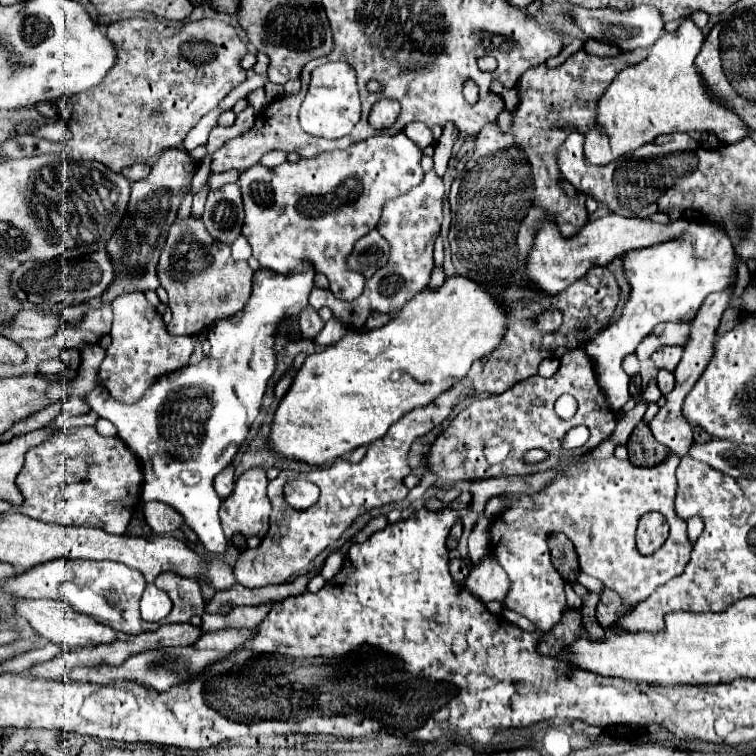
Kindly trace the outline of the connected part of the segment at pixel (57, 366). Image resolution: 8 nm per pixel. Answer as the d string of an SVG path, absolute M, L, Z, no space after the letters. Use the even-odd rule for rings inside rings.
M60 360L44 361L40 363L38 369L41 374L45 375L59 374L65 369L65 365Z

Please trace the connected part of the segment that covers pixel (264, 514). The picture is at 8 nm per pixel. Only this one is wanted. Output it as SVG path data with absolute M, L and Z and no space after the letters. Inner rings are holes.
M249 469L245 471L237 483L235 483L235 493L231 495L231 499L225 499L222 501L219 516L224 534L228 540L231 539L231 535L235 531L243 533L245 537L251 537L251 535L257 535L257 537L263 537L269 529L269 515L271 515L272 504L267 497L267 475L265 475L265 469Z

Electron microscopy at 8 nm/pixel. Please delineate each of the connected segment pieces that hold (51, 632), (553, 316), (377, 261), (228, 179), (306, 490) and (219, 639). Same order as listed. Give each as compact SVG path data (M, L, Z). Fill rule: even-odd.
M13 599L13 607L15 613L23 619L27 619L31 623L31 627L45 637L47 641L59 643L63 647L71 647L71 649L81 649L81 647L93 647L93 645L101 645L101 643L113 643L119 639L119 633L115 629L109 629L107 625L101 625L99 621L95 621L93 617L85 617L83 613L77 613L71 605L65 605L61 601L53 601L53 599Z
M547 309L537 315L537 325L543 325L543 333L550 334L558 331L563 322L563 313L559 309Z
M373 229L373 233L357 241L353 253L349 255L349 267L353 271L363 273L369 279L377 269L385 265L387 259L389 259L389 243L385 241L385 237L377 233L377 229Z
M236 169L223 173L212 174L209 176L206 185L209 187L209 190L217 189L225 184L237 182L240 174L241 172Z
M295 479L285 485L285 499L295 509L307 509L319 499L319 489L305 479Z
M221 629L215 633L205 633L195 641L195 649L215 649L215 651L223 651L229 653L231 649L235 649L235 645L241 645L241 639L249 639L253 637L255 629Z

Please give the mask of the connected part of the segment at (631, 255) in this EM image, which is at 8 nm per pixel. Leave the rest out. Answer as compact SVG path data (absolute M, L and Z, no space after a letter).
M691 223L687 233L679 239L673 239L673 241L667 241L661 245L653 245L653 247L645 247L645 249L627 251L621 257L623 271L625 271L625 275L629 275L629 285L631 285L629 299L623 305L621 319L617 323L611 323L609 327L605 327L603 333L597 333L597 337L593 337L593 341L587 341L587 347L585 347L585 351L589 353L589 357L595 363L597 381L599 381L611 409L621 411L621 407L631 397L629 395L629 375L621 367L623 359L627 355L635 353L635 347L639 345L639 341L647 333L651 333L655 325L669 323L669 321L671 323L689 323L689 321L693 321L693 317L697 315L697 309L703 305L703 301L709 293L731 289L731 285L735 281L735 267L733 267L735 261L729 261L729 259L735 259L735 251L731 247L727 233L723 229L707 229L705 223Z

